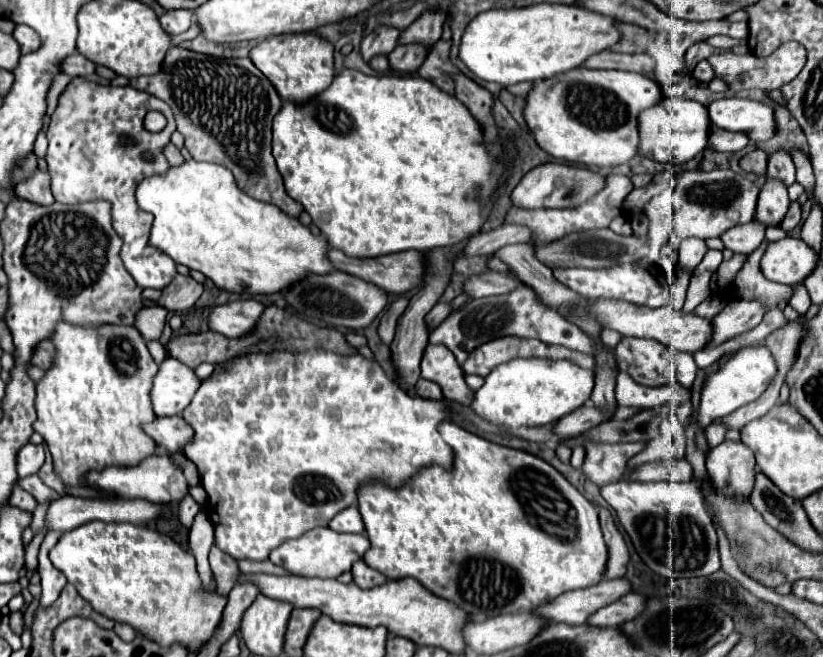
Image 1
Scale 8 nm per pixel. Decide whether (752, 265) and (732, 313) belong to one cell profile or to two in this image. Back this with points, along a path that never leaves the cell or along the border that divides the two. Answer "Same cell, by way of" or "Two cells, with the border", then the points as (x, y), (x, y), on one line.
Two cells, with the border (731, 298), (743, 300), (760, 300), (761, 302), (763, 302), (763, 304), (767, 305), (768, 309)

